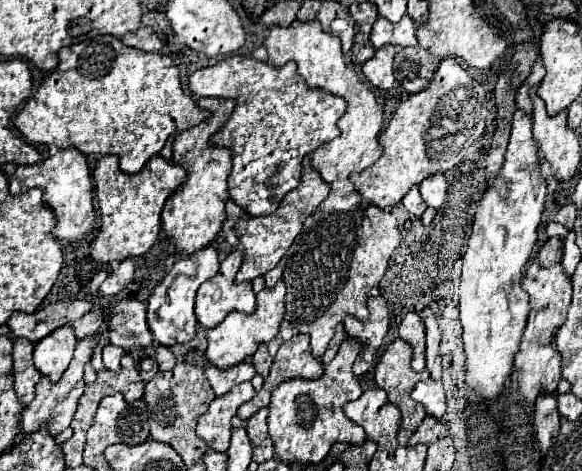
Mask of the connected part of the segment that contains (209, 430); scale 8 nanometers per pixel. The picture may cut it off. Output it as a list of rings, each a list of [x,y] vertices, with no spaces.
[[[241,383],[223,397],[215,397],[207,413],[199,417],[197,435],[215,451],[227,451],[231,439],[231,417],[237,409],[255,397],[251,383]]]

